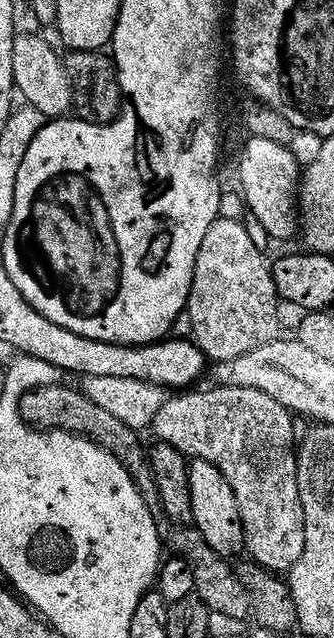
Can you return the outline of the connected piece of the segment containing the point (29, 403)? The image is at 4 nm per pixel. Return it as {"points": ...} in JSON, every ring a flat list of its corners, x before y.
{"points":[[66,385,40,387,37,391,28,391,21,399,21,419,34,429,43,431,68,431,82,435,93,443,98,443,105,451,110,451,129,471,129,476,137,482,137,488,149,505,157,503,157,482,153,480,153,471,149,467,146,448,141,448,138,432,125,427,123,421,111,417,107,409,99,409,80,390,72,391]]}

